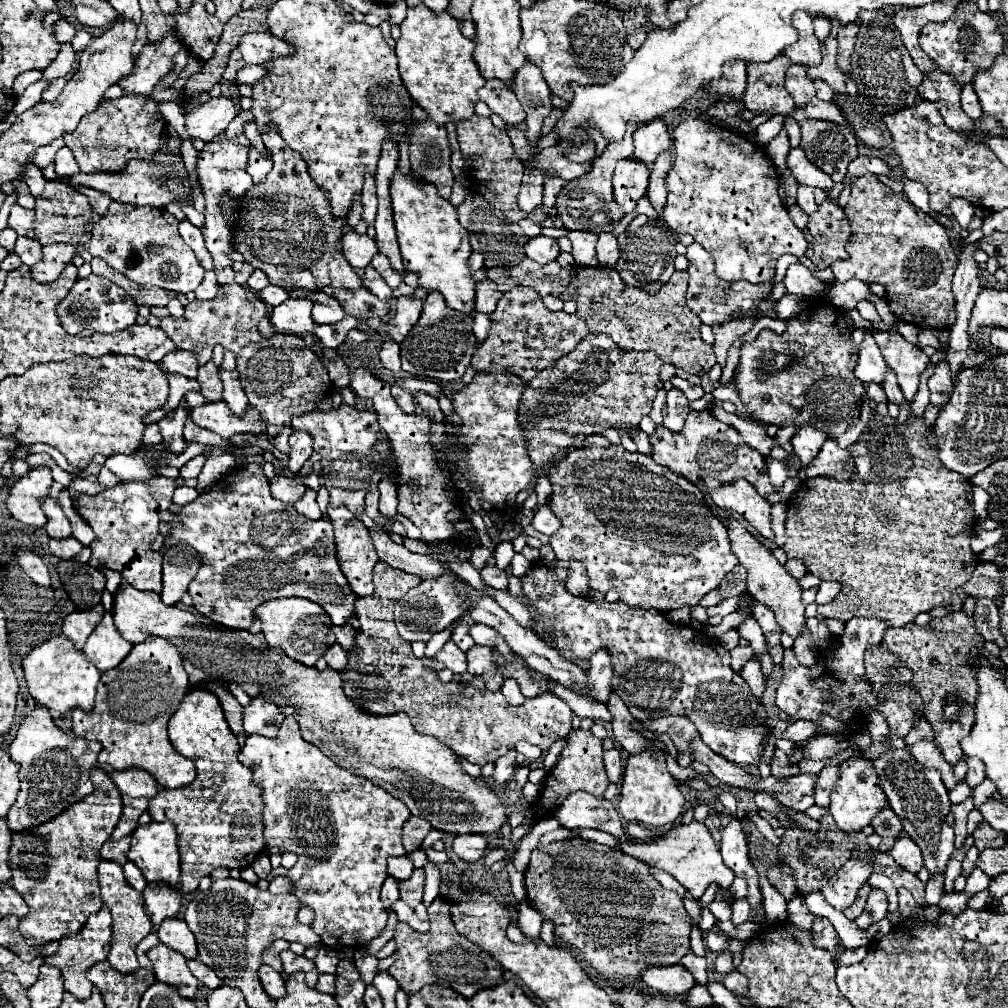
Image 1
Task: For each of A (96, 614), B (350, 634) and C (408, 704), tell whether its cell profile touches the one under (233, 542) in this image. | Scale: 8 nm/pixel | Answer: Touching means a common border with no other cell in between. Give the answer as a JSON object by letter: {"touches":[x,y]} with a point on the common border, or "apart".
{"A":"apart","B":{"touches":[343,623]},"C":{"touches":[354,610]}}

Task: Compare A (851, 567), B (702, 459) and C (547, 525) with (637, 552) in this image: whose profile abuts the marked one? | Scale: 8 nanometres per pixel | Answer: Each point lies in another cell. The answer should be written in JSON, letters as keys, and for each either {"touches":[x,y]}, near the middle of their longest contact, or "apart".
{"A":"apart","B":{"touches":[677,473]},"C":{"touches":[557,518]}}

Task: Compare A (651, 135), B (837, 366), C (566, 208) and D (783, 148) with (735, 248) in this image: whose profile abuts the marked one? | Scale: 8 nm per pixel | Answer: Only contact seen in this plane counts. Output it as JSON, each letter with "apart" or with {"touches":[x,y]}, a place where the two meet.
{"A":{"touches":[671,139]},"B":"apart","C":"apart","D":{"touches":[772,161]}}

